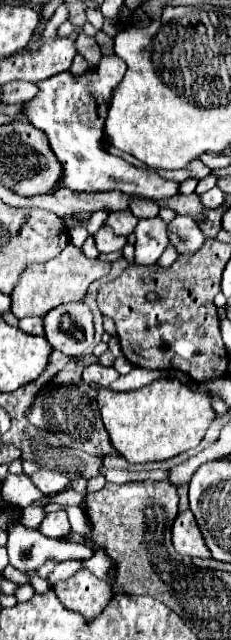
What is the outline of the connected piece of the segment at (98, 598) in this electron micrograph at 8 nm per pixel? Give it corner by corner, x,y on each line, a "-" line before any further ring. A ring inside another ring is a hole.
78,570
74,576
55,584
56,596
70,610
84,614
88,620
98,616
112,598
108,582
88,570
-
72,594
72,600
68,598

